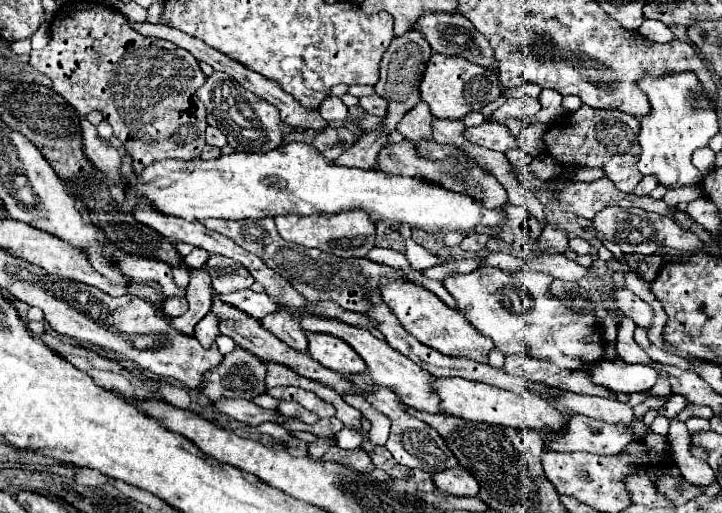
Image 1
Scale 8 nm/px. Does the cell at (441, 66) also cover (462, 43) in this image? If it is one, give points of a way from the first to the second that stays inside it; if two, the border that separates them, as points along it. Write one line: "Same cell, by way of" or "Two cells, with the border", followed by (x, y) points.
Two cells, with the border (432, 54), (438, 53), (451, 57), (462, 57), (475, 65), (498, 72)

